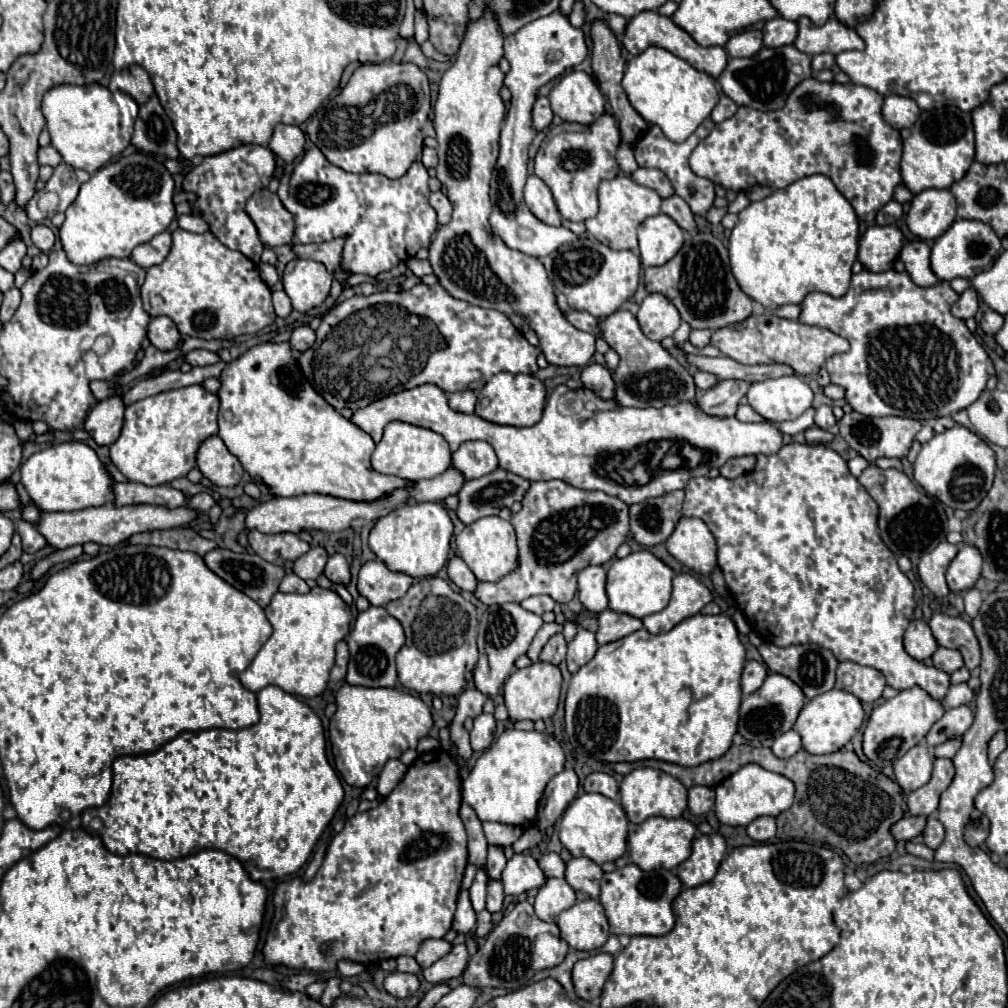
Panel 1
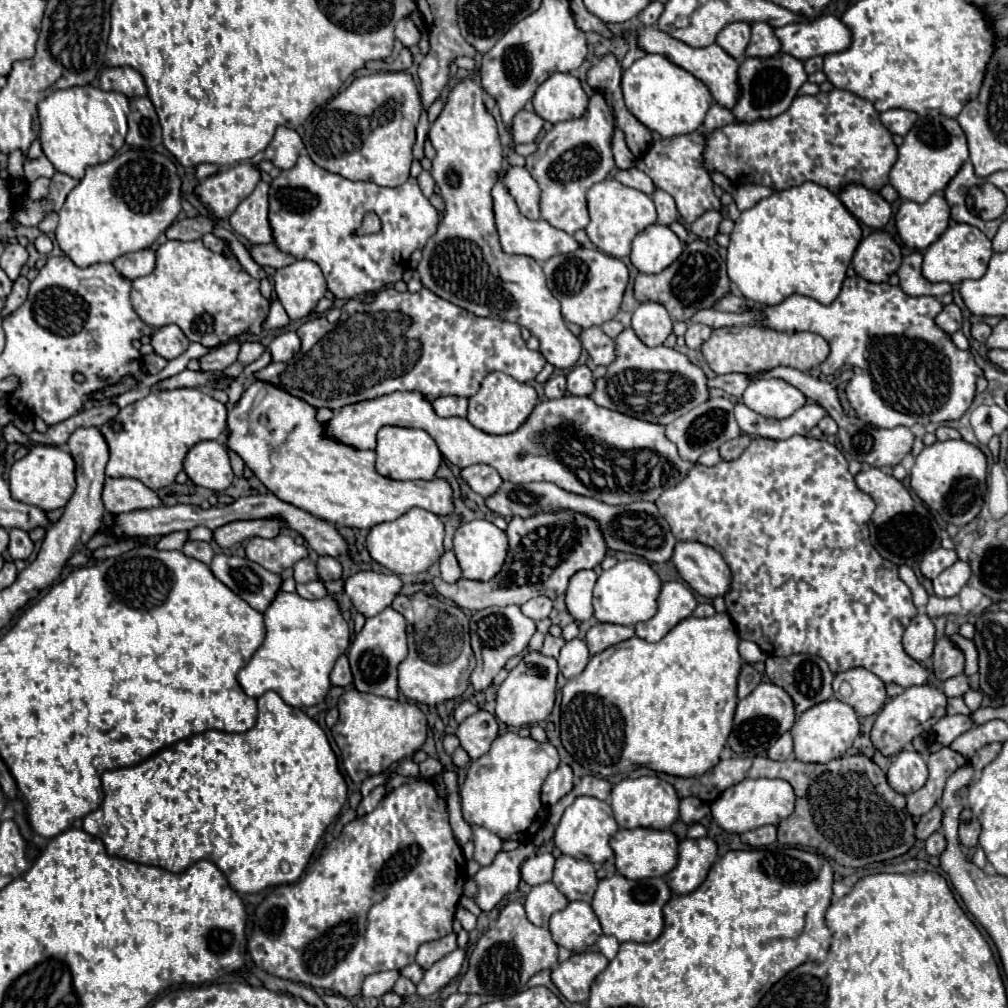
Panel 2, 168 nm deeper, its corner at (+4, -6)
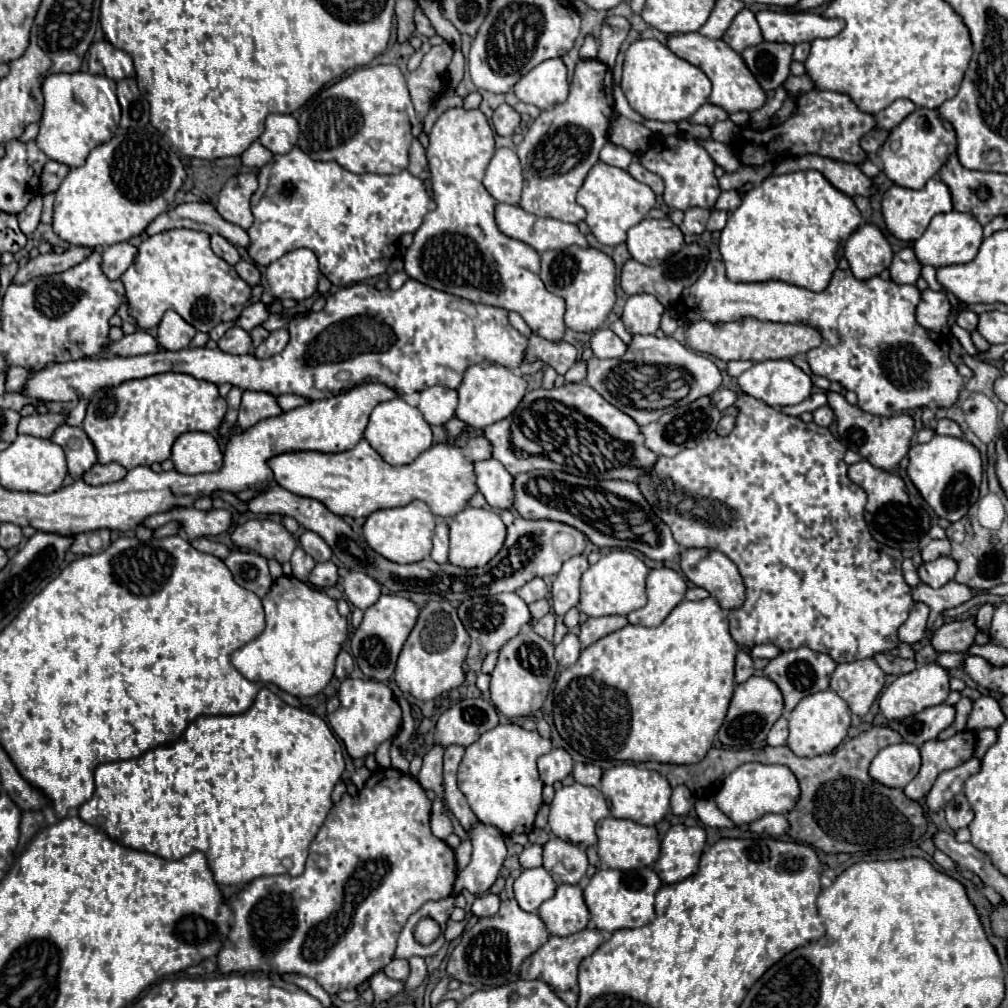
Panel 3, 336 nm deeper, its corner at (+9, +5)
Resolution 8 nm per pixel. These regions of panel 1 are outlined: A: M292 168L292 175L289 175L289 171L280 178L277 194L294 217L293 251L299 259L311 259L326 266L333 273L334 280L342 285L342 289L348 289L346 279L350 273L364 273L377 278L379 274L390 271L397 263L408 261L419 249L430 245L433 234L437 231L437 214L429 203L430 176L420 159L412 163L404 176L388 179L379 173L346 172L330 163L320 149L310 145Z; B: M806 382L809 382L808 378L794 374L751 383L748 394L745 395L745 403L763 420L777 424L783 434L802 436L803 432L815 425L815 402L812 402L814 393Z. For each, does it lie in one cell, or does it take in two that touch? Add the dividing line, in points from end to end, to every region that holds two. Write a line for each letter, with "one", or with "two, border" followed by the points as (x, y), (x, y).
A: two, border (293, 245), (323, 242), (339, 236), (343, 240), (341, 251), (342, 265), (350, 272)
B: two, border (814, 407), (810, 406), (795, 418), (784, 420), (777, 424)

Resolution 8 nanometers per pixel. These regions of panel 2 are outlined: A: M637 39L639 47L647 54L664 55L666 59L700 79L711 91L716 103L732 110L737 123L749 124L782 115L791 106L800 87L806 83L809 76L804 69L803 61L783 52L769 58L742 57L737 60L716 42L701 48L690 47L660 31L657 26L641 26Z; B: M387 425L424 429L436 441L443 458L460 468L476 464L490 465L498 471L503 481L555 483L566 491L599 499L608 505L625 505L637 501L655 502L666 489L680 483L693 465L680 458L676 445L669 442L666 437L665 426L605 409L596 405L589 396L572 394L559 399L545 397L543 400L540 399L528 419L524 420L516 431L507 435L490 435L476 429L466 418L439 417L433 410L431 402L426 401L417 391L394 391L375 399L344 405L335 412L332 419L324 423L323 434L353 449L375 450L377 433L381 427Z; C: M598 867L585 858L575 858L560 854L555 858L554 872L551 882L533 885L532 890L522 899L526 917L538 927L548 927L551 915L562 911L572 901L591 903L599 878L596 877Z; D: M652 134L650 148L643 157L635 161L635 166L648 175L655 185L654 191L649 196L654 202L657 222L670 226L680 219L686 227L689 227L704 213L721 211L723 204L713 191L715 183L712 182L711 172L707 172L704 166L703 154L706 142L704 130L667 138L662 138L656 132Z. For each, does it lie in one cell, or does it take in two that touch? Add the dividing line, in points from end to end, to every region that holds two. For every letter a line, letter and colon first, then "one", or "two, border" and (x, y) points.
A: two, border (740, 60), (737, 73), (739, 96), (732, 109)
B: one
C: two, border (551, 881), (559, 891), (569, 901)
D: two, border (655, 188), (659, 187), (671, 196), (679, 218)

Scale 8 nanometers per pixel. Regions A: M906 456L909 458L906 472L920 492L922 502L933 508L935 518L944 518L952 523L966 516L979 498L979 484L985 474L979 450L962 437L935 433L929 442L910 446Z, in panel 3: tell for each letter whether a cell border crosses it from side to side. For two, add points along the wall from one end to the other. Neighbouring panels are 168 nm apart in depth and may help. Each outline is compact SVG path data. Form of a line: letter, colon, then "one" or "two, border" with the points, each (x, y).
A: one

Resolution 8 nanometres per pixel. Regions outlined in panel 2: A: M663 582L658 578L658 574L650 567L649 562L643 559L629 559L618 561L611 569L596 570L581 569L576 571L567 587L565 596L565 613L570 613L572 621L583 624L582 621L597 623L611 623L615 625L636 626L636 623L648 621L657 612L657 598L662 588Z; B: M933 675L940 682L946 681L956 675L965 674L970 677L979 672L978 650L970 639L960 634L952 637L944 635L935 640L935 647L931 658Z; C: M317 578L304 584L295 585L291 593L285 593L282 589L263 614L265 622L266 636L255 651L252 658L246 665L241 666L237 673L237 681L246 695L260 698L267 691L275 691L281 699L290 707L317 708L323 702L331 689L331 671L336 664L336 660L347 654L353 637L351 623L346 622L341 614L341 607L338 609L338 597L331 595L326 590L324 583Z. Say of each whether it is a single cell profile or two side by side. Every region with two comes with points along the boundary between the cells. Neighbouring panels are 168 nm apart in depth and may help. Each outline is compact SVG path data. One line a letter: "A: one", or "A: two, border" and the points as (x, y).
A: two, border (598, 573), (592, 589), (592, 617), (594, 620)
B: two, border (951, 637), (951, 640), (964, 655), (964, 673)
C: two, border (293, 590), (310, 599), (330, 595)

